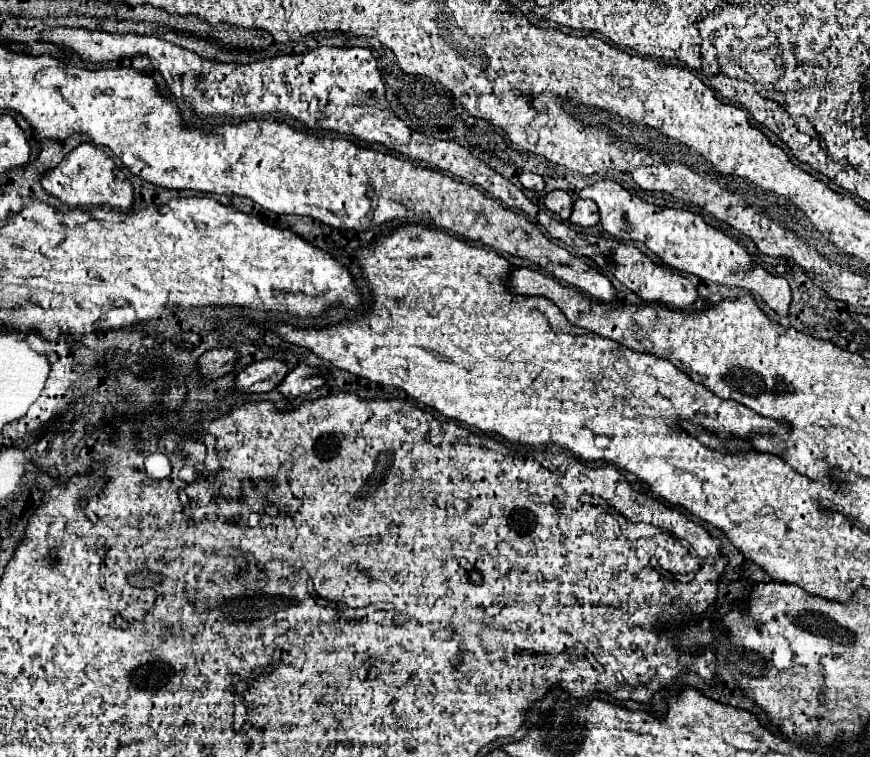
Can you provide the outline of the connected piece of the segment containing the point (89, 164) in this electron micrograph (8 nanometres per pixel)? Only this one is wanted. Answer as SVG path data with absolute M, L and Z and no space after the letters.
M82 143L76 149L72 149L58 167L46 171L40 175L40 183L48 195L54 195L68 207L98 207L98 205L110 205L120 211L132 209L134 203L134 187L130 179L114 169L114 163L92 143Z

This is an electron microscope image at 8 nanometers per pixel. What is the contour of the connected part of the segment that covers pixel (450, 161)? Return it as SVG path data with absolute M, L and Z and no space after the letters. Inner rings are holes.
M318 47L306 55L280 55L256 63L234 65L234 73L230 73L228 65L210 65L210 73L204 75L200 89L202 95L212 101L212 107L220 115L230 119L244 119L256 115L286 113L300 121L304 127L310 127L312 131L320 129L340 133L344 137L356 137L358 141L368 145L384 145L386 149L400 153L410 161L432 165L466 183L480 185L486 193L490 193L490 197L502 201L510 209L518 209L530 215L542 227L546 227L546 231L554 239L568 243L568 225L544 213L512 181L508 181L506 177L490 169L486 163L470 155L462 145L454 141L440 141L434 137L420 135L412 131L404 121L400 121L392 113L384 97L384 83L380 79L376 59L370 49ZM368 91L374 91L374 95L368 97Z

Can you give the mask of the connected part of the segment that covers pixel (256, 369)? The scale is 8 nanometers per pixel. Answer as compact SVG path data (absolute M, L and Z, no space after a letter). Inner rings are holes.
M264 359L242 369L236 375L232 389L238 393L266 393L272 391L286 377L286 373L286 363L276 359Z

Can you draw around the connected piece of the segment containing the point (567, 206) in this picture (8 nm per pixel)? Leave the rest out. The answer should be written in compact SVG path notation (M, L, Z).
M550 191L546 197L544 197L544 205L556 213L558 217L562 217L562 221L568 221L570 213L572 213L572 197L566 193L566 191Z

